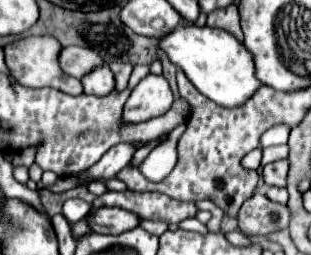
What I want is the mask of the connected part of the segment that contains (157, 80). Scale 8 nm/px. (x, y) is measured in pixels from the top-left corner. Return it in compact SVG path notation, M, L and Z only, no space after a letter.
M148 74L142 82L132 90L130 98L124 104L124 120L126 122L146 122L150 118L162 116L170 110L174 102L168 80L160 74Z

